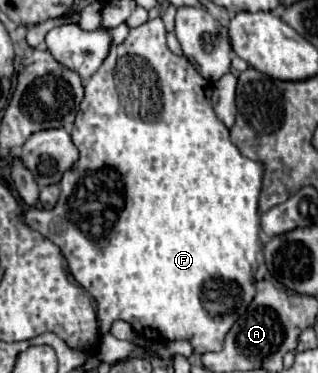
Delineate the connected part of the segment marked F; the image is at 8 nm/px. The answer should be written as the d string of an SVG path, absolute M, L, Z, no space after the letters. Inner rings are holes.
M161 17L149 19L147 23L139 25L137 29L129 31L129 37L111 49L103 65L95 71L95 75L85 81L85 97L81 101L77 119L73 123L71 139L75 147L79 149L77 163L63 173L61 179L61 195L57 205L51 211L39 211L39 209L23 209L23 221L39 231L43 237L59 245L63 257L71 265L73 279L97 301L97 319L99 319L99 331L105 335L109 333L109 327L117 319L125 319L137 335L143 335L143 331L155 329L159 335L167 341L173 339L187 339L191 341L193 349L199 353L205 351L219 351L223 345L225 333L233 327L237 321L241 309L247 309L247 305L255 297L255 265L257 265L257 253L261 251L259 241L259 215L257 215L257 199L263 185L263 165L259 161L247 159L229 139L229 129L219 121L219 117L213 111L211 105L211 83L205 81L197 69L183 57L169 51L165 43L165 25ZM81 261L89 263L89 271L81 271Z

